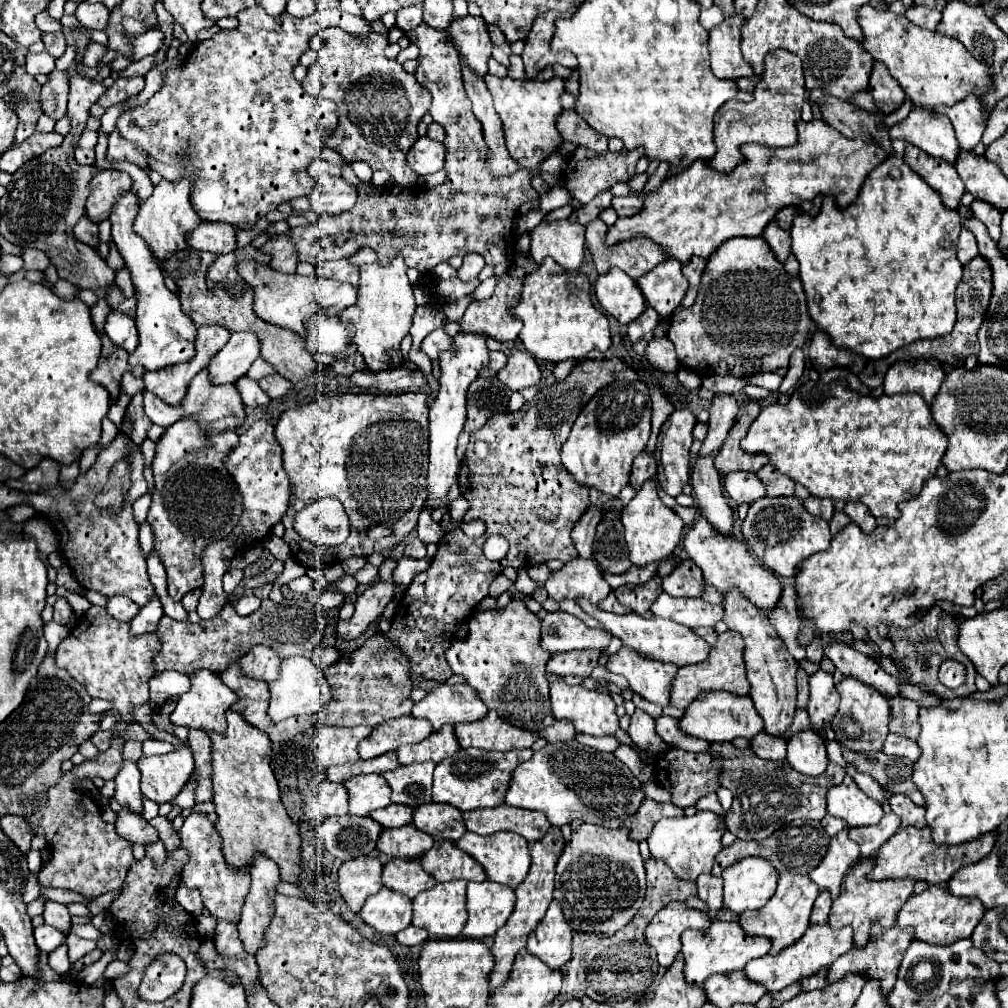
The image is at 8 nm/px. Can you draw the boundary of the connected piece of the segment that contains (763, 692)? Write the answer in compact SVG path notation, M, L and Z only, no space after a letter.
M732 589L724 597L724 623L730 631L736 631L744 637L746 649L744 649L744 661L746 661L746 673L748 681L752 685L750 697L756 705L756 711L764 719L764 731L774 737L782 737L790 723L794 721L796 711L796 659L788 653L786 645L778 637L776 629L770 625L768 615L756 609L750 601L746 601L736 589Z

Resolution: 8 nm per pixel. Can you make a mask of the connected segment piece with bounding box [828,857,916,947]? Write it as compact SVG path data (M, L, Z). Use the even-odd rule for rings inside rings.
M874 857L860 859L846 873L842 893L840 893L840 897L834 899L830 919L828 919L828 925L832 929L852 925L856 947L864 947L864 943L868 941L872 921L878 921L886 929L896 923L896 913L900 911L900 905L904 905L904 901L912 895L914 883L916 883L916 881L908 881L908 877L904 877L904 881L872 881L872 879L868 879L868 873L872 871L872 865L874 865Z

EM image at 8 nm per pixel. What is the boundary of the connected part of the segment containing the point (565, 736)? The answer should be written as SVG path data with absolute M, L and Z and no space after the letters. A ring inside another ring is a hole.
M554 721L554 725L550 725L548 729L544 729L544 733L540 733L540 737L544 737L548 743L558 743L558 741L570 741L574 739L576 729L570 721Z

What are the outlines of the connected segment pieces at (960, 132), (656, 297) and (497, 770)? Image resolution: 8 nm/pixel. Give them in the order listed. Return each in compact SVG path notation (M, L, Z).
M970 95L952 107L936 107L934 111L944 113L952 121L962 149L974 149L980 143L988 121L988 111L984 111L980 97Z
M666 259L652 271L648 271L638 281L640 291L646 301L656 309L658 315L668 317L680 305L686 295L688 281L680 271L680 263L676 259Z
M460 749L454 757L448 757L436 765L432 801L454 805L460 811L470 811L478 807L498 807L504 803L516 765L524 763L528 757L532 757L532 749L514 749L508 753Z

